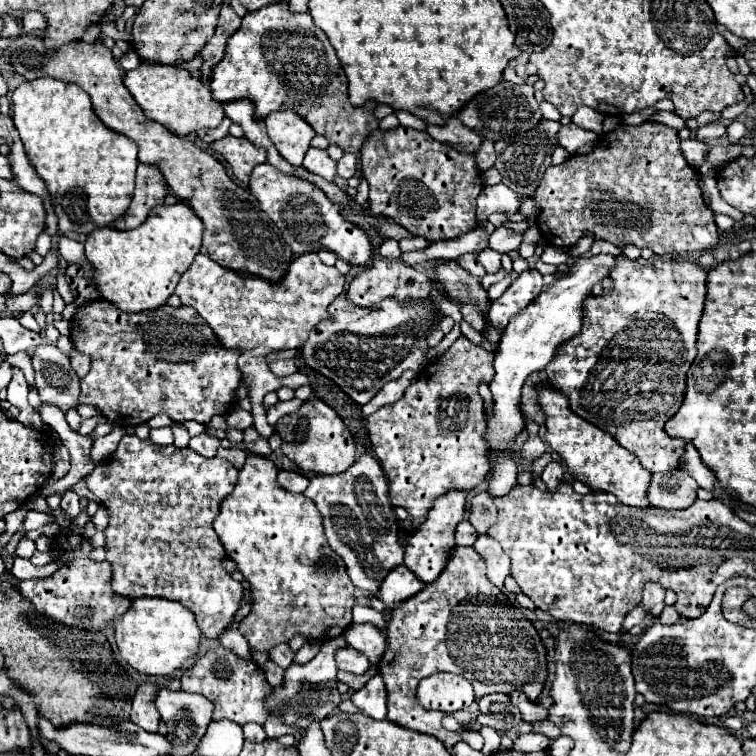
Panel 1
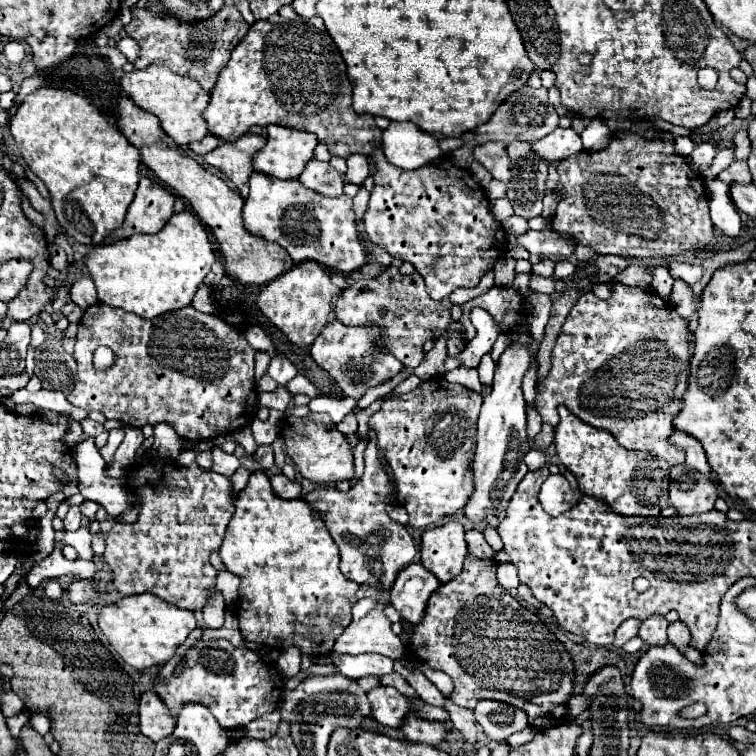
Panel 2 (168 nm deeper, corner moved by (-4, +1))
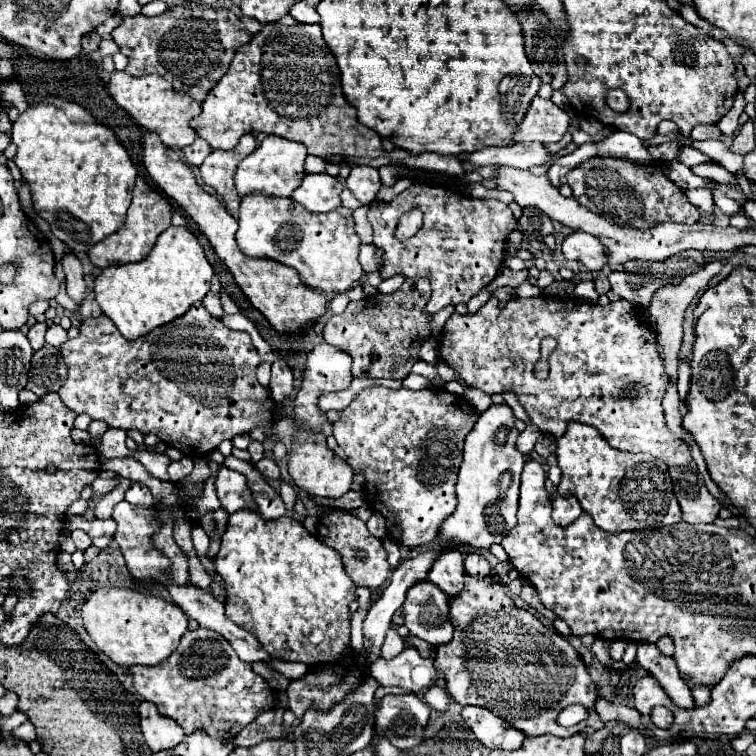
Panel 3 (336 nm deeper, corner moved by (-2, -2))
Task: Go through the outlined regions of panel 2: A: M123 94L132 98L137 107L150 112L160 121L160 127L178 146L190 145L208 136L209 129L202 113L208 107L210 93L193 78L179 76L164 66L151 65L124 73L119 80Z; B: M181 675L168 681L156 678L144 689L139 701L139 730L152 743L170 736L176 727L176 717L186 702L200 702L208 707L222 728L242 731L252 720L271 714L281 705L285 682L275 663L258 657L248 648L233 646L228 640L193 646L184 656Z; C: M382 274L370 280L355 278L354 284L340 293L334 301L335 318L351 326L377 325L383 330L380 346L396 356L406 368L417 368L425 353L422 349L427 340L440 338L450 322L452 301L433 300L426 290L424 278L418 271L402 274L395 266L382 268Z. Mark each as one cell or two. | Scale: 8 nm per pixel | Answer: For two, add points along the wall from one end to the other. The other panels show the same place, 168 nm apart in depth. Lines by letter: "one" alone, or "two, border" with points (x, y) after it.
A: one
B: two, border (151, 686), (162, 702), (175, 717)
C: one

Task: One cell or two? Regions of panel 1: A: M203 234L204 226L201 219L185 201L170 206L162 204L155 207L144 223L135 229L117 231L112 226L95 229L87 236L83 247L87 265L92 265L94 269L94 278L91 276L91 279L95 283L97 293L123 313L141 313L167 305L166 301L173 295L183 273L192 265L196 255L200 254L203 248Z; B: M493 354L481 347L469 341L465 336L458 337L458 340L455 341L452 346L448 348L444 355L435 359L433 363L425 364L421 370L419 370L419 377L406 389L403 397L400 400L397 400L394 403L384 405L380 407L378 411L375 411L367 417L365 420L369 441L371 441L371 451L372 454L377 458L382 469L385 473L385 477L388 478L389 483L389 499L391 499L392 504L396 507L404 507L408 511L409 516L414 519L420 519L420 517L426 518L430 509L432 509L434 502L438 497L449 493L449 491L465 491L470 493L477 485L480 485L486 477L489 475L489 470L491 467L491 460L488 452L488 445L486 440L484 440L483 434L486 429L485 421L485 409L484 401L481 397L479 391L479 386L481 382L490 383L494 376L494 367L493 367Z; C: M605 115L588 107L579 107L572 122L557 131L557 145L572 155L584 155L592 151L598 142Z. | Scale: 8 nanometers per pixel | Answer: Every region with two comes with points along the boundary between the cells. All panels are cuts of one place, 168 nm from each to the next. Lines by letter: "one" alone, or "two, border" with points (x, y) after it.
A: one
B: one
C: two, border (572, 122), (585, 129), (598, 134)

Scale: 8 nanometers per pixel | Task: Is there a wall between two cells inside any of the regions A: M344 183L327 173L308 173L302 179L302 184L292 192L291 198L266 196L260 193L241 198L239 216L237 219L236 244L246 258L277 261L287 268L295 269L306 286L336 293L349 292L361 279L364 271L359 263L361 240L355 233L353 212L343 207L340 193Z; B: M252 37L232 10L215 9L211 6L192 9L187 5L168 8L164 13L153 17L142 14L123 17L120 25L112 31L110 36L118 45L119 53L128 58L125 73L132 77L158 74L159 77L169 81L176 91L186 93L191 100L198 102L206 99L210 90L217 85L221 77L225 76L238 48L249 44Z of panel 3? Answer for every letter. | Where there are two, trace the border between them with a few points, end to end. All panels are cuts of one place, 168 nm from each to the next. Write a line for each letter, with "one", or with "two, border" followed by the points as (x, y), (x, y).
A: two, border (290, 199), (295, 200), (307, 211), (314, 213), (327, 212), (337, 206), (341, 206)
B: one

